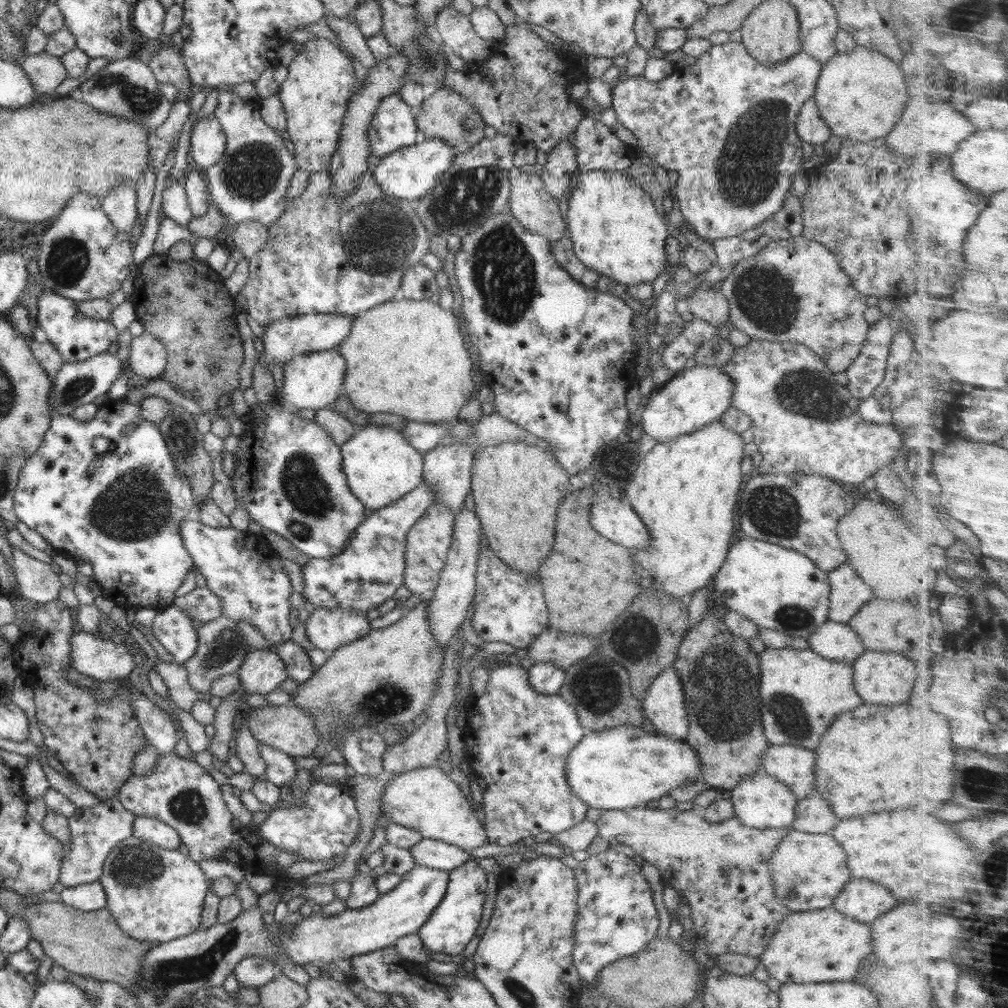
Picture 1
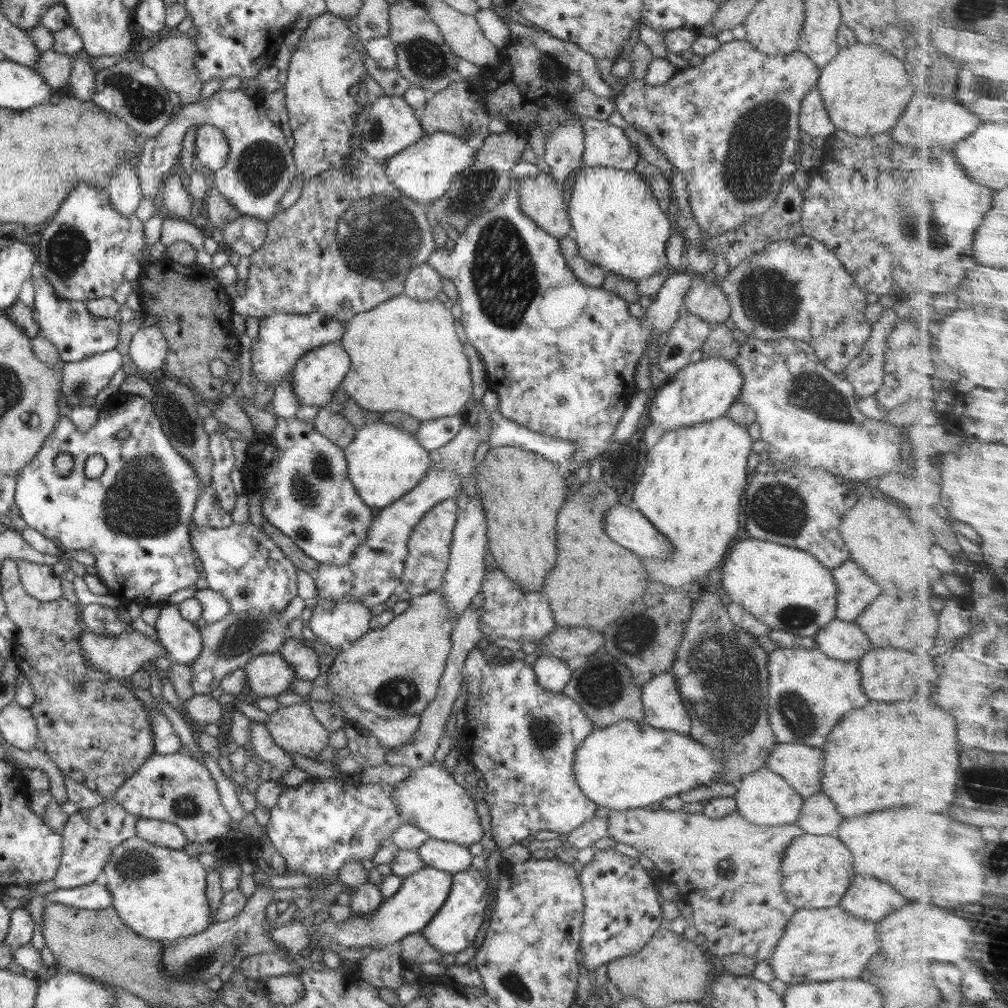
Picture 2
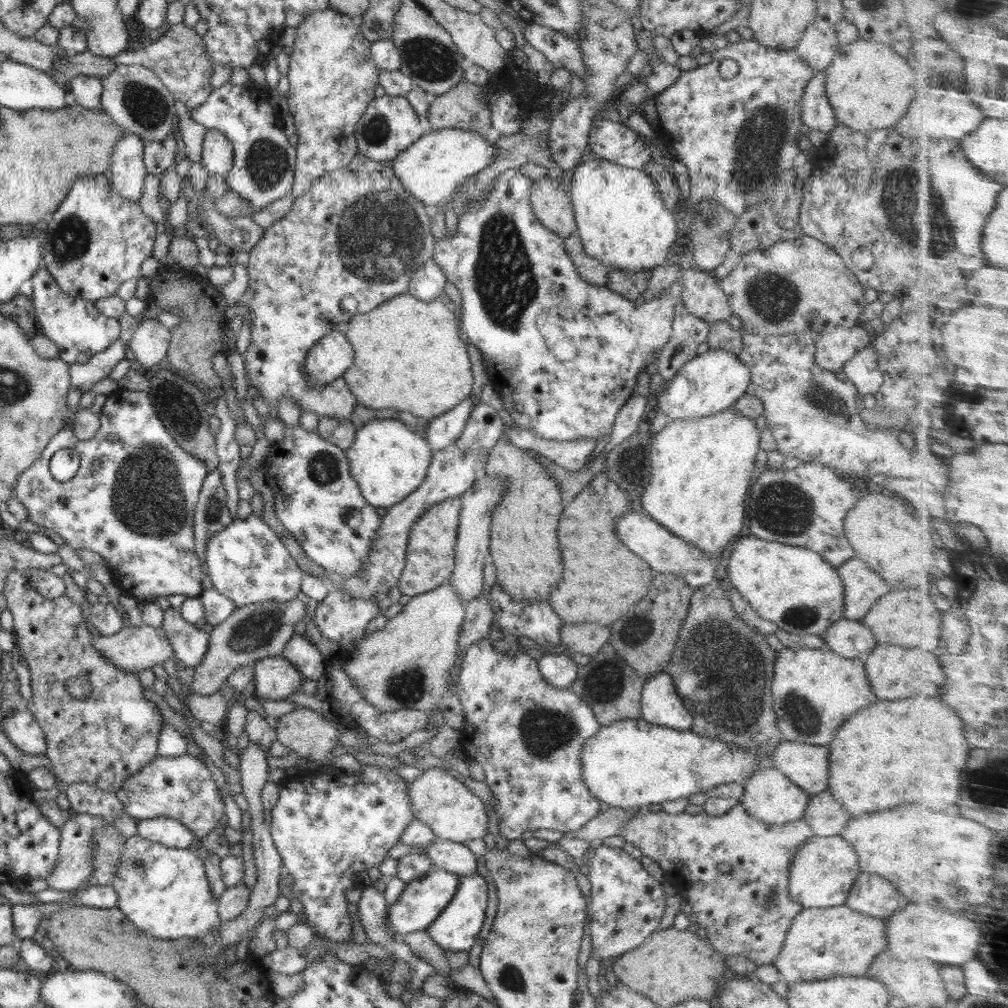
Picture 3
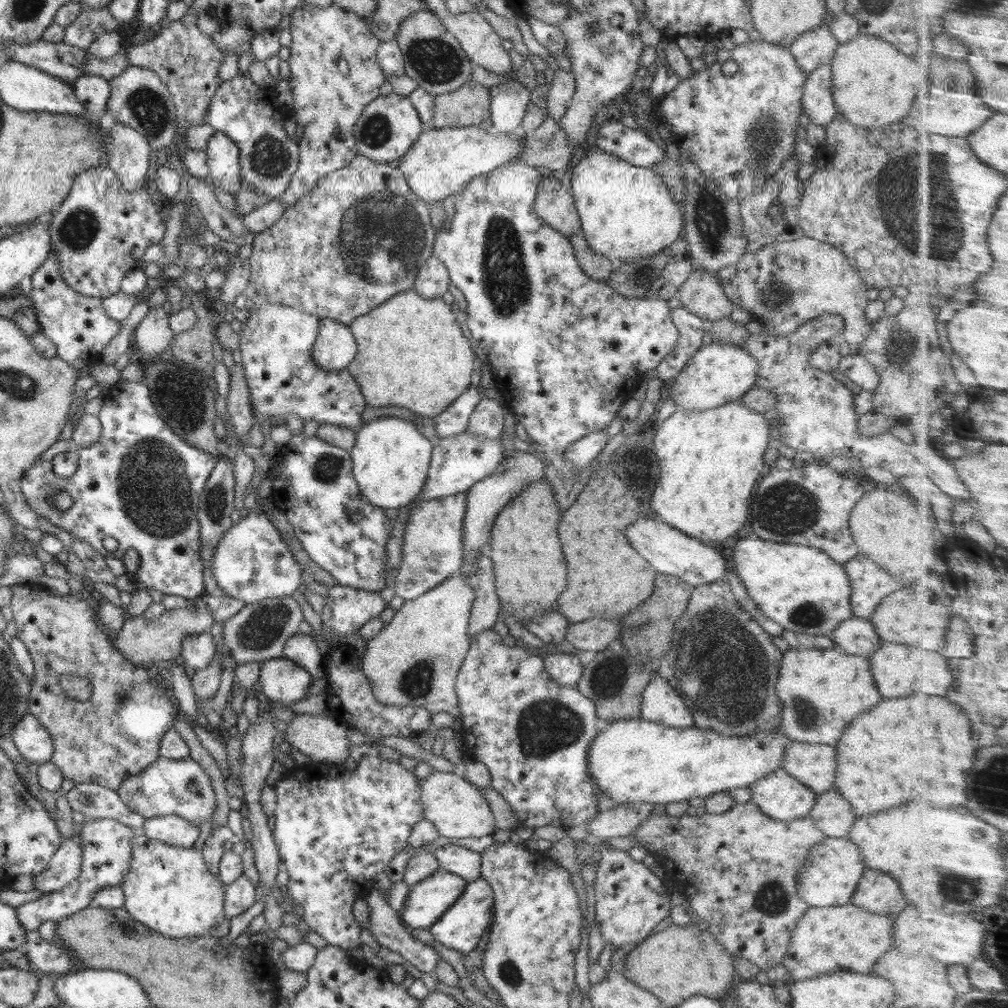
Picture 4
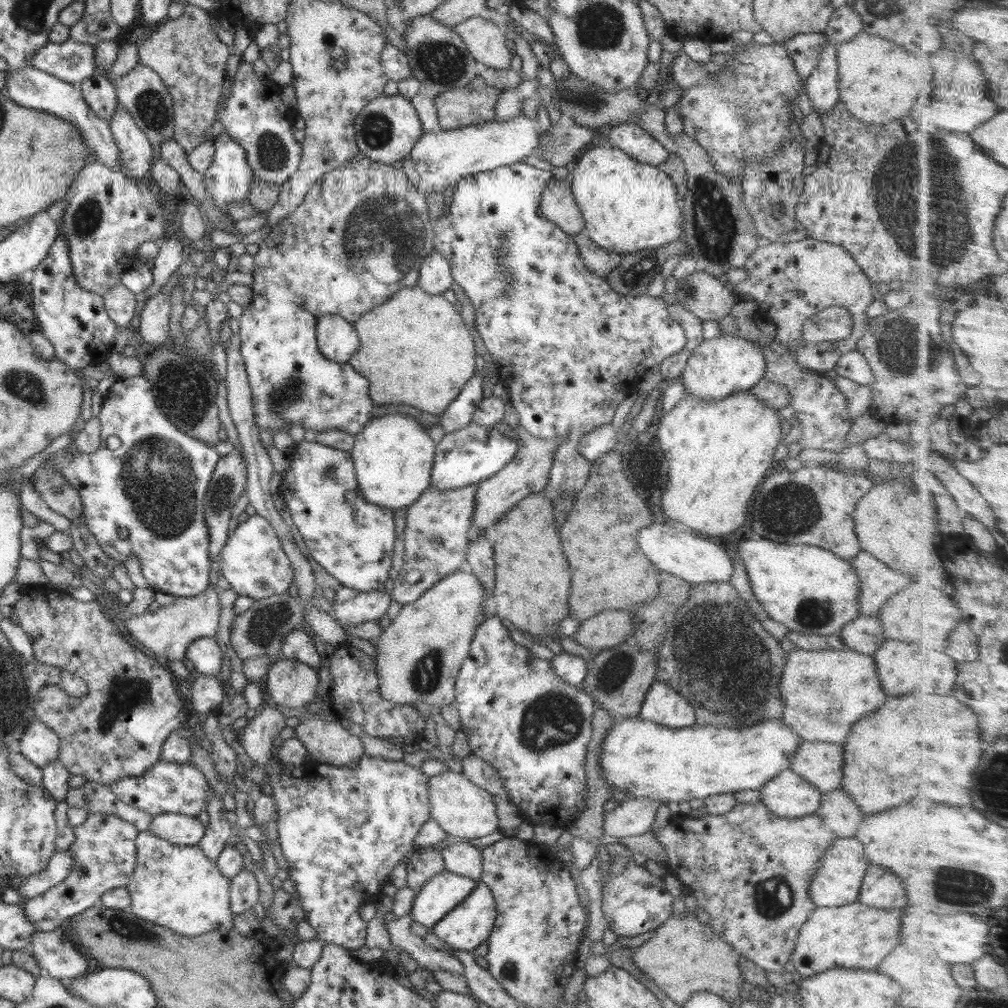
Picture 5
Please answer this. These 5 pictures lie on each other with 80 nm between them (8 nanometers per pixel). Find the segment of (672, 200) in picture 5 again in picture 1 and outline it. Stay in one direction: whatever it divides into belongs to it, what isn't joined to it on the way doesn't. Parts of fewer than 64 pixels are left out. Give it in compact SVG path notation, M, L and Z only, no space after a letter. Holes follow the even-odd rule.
M589 170L577 173L569 198L568 238L584 266L628 287L653 282L669 270L667 240L671 226L656 211L654 199L622 171Z

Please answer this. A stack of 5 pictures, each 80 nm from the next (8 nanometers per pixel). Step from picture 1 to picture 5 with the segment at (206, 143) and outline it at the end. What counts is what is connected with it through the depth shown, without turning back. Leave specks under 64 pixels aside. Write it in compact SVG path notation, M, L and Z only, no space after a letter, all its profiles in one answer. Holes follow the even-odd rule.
M225 132L213 138L213 141L215 153L204 174L204 190L206 190L206 196L210 198L210 202L214 204L214 208L222 214L222 218L234 225L233 218L228 213L228 205L241 200L246 203L256 177L254 177L251 166L248 164L246 151L237 141L232 140L232 137Z

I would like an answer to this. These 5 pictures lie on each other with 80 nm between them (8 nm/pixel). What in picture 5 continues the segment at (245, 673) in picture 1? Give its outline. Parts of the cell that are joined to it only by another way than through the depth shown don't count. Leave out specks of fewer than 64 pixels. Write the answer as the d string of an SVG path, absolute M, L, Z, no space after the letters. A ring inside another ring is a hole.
M276 660L266 674L265 692L270 695L271 702L282 707L298 709L310 706L317 699L318 673L298 660Z

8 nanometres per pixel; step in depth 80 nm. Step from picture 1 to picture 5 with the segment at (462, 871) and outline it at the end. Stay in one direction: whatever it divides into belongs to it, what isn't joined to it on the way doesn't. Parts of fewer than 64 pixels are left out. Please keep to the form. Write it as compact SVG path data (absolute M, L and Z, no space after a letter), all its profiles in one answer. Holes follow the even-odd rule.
M482 881L458 906L452 908L442 920L439 920L431 929L442 942L450 945L455 950L471 952L483 944L494 928L497 912L492 891Z

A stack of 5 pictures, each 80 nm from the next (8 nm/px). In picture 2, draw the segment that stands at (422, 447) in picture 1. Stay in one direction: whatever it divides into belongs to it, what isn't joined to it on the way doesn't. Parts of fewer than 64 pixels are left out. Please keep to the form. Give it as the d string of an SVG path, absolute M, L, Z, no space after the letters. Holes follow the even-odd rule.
M465 409L454 416L445 416L430 421L423 421L413 437L426 450L438 450L447 445L466 423Z

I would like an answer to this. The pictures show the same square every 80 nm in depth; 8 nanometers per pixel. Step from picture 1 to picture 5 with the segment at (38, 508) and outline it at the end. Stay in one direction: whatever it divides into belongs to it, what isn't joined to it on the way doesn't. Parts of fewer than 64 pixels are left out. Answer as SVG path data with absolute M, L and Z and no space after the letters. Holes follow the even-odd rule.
M143 375L133 376L132 378L118 378L118 380L110 386L106 395L103 396L103 404L99 414L99 423L101 424L101 437L103 438L100 446L91 453L79 457L77 453L70 454L66 448L60 452L52 453L50 464L54 469L54 460L58 462L66 462L66 467L62 470L62 475L66 482L69 482L79 492L83 504L83 515L79 518L83 524L91 530L91 533L96 537L98 546L111 558L125 561L130 554L136 554L141 564L141 572L146 578L147 583L156 592L164 592L164 594L172 594L177 597L193 597L202 594L209 587L210 564L211 560L208 554L208 545L210 542L210 528L204 520L204 495L207 493L207 488L214 470L220 460L220 455L216 451L216 447L196 440L176 428L175 424L168 422L164 415L158 410L158 405L155 401L154 393L152 392L152 384L146 380ZM108 436L118 436L121 440L121 446L116 450L110 450L106 446L106 438Z

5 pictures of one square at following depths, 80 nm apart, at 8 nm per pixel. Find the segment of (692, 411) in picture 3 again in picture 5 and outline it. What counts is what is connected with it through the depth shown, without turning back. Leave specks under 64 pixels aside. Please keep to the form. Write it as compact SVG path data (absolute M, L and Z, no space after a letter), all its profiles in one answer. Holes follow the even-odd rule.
M723 334L704 339L688 357L687 366L678 380L683 382L686 392L703 400L720 400L741 390L752 389L763 378L766 361L754 340Z

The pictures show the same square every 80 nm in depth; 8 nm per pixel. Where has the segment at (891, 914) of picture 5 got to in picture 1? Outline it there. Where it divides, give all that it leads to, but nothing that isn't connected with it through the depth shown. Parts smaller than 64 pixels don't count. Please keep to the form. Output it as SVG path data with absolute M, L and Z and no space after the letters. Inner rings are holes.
M833 906L812 911L792 911L779 924L776 936L758 957L770 977L784 983L852 981L861 962L873 952L869 923L854 920Z

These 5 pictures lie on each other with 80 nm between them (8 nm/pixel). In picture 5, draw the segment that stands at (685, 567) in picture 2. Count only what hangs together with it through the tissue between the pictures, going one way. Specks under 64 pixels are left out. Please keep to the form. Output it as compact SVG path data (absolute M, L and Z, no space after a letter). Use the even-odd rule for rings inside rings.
M752 389L741 390L736 394L725 396L720 400L703 400L693 396L693 394L685 394L686 397L679 401L674 408L660 418L659 427L657 428L657 437L660 440L660 446L662 450L666 452L666 459L668 459L668 490L664 490L662 494L662 510L664 510L664 518L670 518L670 522L676 520L678 527L682 529L694 530L696 534L704 539L712 538L712 536L726 536L726 534L732 534L734 530L738 530L744 520L746 520L746 512L748 512L748 502L753 500L752 494L758 489L758 486L763 480L776 468L774 464L774 452L778 444L783 443L786 433L787 426L786 422L782 417L776 413L778 409L770 408L767 404L764 404L761 400L758 400L752 393Z

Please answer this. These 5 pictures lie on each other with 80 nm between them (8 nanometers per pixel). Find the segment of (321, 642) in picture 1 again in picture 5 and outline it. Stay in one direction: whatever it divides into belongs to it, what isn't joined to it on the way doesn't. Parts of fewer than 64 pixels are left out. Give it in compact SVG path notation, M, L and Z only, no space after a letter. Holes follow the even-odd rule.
M342 585L335 590L335 599L328 613L343 628L356 626L378 621L387 613L391 600L391 594L384 588L364 592Z

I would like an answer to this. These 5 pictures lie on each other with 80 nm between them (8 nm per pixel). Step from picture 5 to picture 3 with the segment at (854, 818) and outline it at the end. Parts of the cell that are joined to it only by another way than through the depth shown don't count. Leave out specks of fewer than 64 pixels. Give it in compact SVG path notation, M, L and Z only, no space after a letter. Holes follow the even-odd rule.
M825 791L812 795L802 818L818 836L836 836L842 832L850 816L842 810L842 804Z

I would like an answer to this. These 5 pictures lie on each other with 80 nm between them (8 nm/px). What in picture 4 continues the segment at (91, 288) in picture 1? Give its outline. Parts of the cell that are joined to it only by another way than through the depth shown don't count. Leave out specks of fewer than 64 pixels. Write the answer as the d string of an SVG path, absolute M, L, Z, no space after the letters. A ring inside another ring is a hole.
M105 163L91 168L88 172L82 172L74 180L70 196L54 214L49 231L51 255L58 257L60 274L72 290L84 296L103 299L121 290L122 279L127 272L139 267L146 248L162 241L166 230L165 221L162 204L151 186L144 186L130 193L122 187L116 173Z

